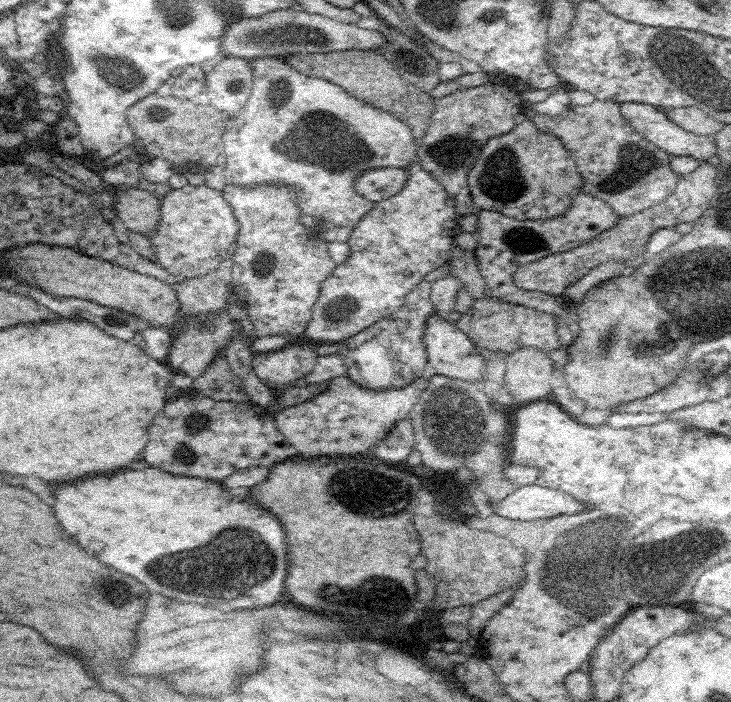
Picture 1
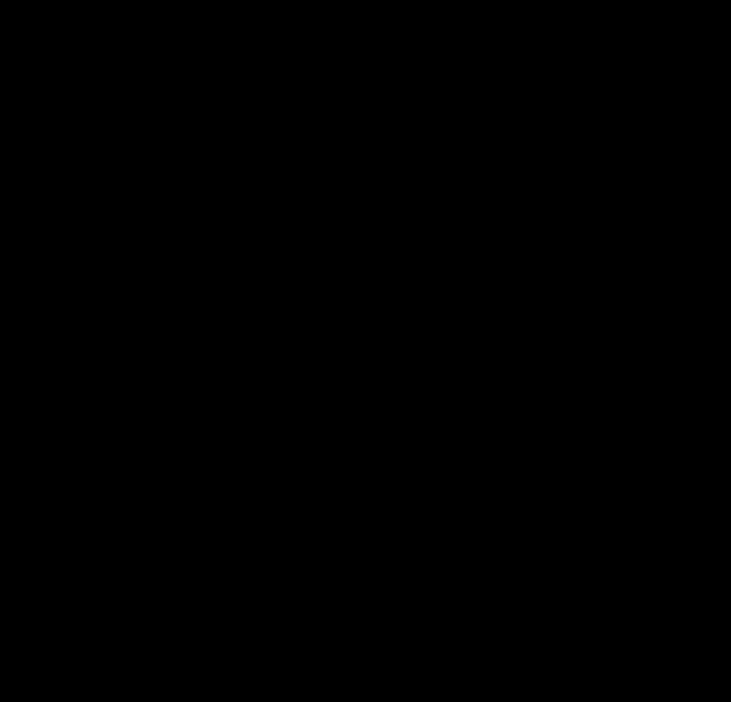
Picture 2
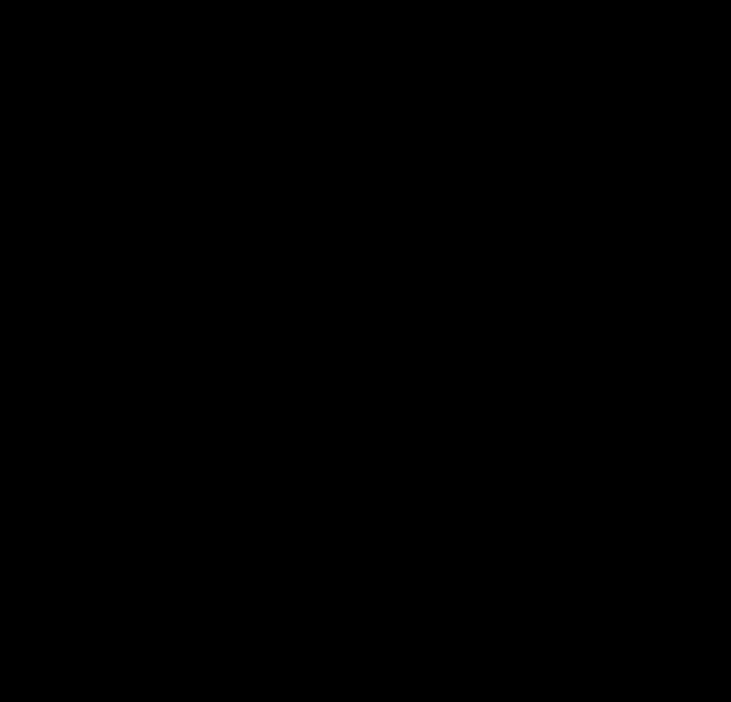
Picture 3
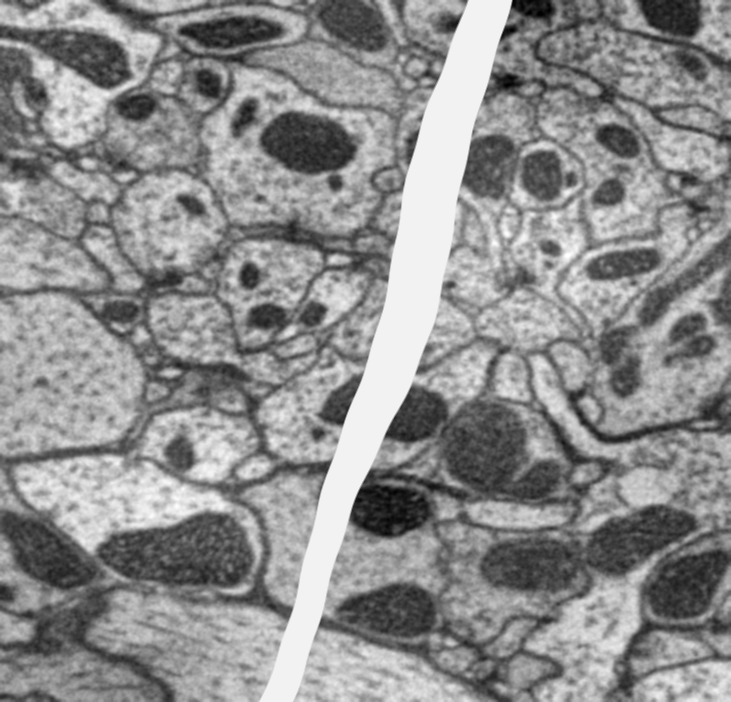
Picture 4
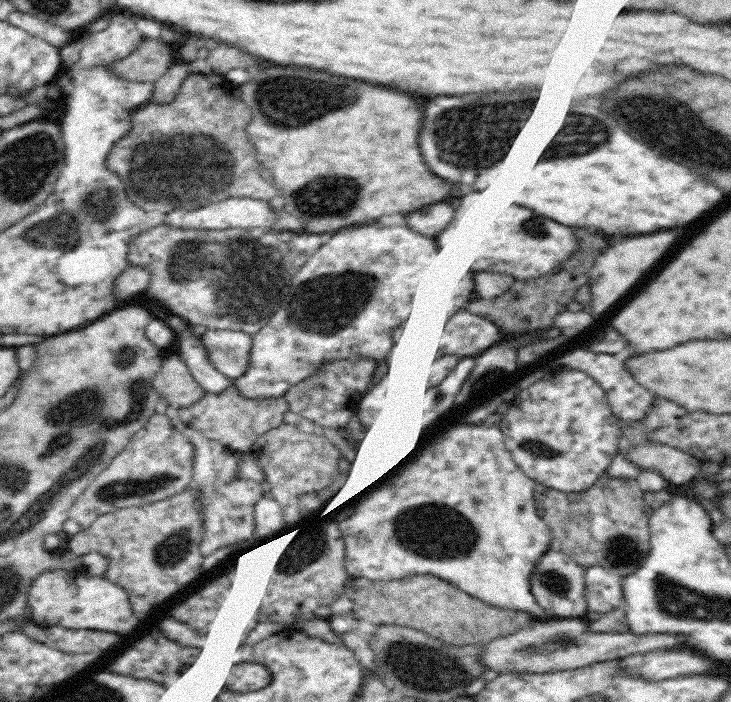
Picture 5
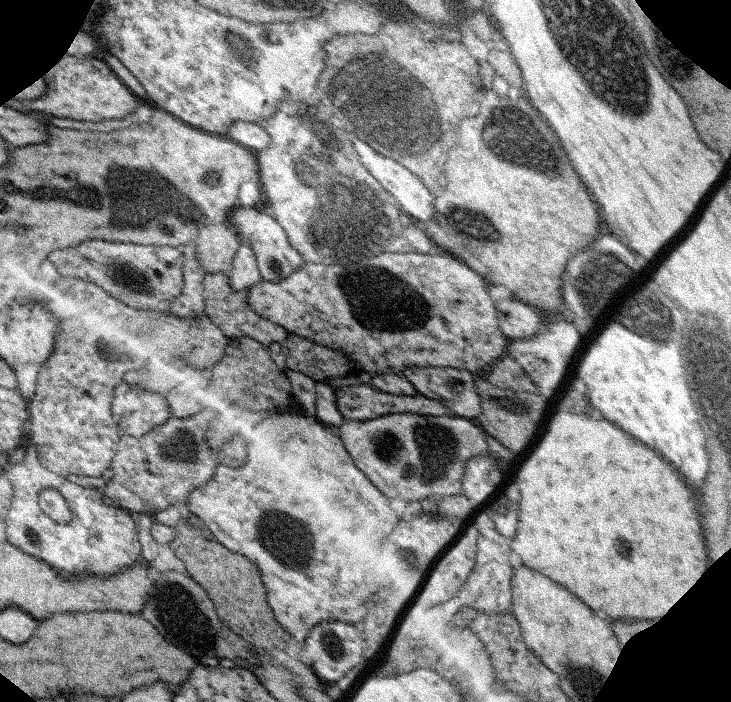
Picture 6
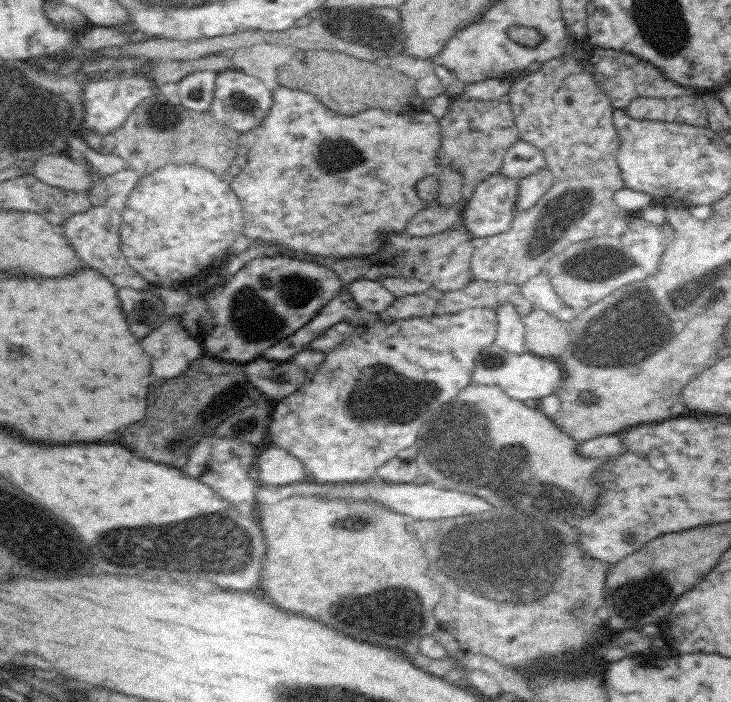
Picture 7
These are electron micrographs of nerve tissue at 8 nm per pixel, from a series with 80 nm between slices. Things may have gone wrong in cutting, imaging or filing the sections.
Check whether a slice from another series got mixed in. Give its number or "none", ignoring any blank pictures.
none

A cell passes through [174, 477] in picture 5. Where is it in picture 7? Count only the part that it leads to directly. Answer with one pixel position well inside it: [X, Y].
[585, 272]

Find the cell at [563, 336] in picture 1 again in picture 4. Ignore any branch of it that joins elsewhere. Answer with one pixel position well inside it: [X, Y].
[547, 243]

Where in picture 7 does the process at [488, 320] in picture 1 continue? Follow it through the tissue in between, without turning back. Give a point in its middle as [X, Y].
[487, 295]

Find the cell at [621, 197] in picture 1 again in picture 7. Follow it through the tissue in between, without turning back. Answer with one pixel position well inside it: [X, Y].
[561, 110]

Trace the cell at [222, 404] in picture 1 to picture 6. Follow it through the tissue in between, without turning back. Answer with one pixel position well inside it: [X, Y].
[557, 362]

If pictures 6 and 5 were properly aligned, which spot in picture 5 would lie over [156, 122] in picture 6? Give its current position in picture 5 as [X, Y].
[47, 350]

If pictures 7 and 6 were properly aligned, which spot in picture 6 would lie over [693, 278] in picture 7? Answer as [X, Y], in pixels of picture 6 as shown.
[60, 205]

